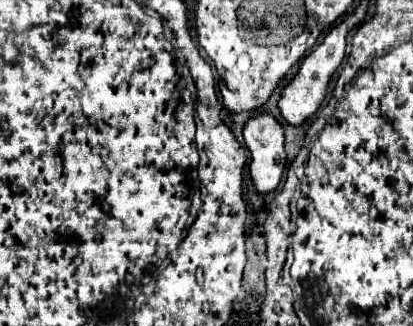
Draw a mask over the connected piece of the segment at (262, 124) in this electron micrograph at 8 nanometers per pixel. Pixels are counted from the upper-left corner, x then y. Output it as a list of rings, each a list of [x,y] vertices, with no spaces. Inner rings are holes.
[[[261,112],[261,114],[255,114],[243,128],[243,138],[245,138],[245,146],[249,148],[251,152],[251,178],[253,178],[253,184],[257,188],[257,192],[261,196],[265,196],[267,192],[275,190],[277,184],[281,182],[281,174],[283,174],[283,168],[287,164],[287,154],[285,154],[285,130],[283,126],[267,112]]]

